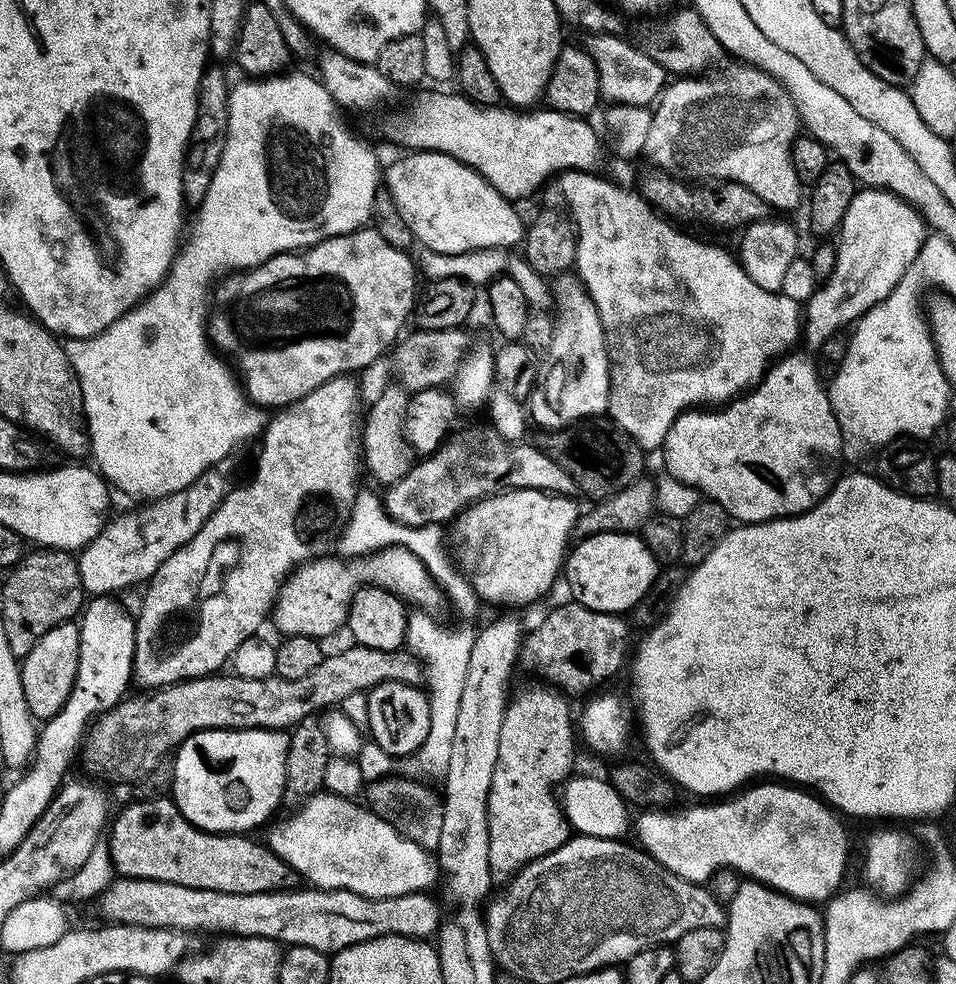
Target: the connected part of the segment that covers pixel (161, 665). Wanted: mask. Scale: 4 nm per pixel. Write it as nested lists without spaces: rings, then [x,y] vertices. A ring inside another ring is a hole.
[[[351,375],[335,376],[327,380],[320,388],[315,388],[310,394],[306,394],[295,404],[289,404],[277,411],[276,416],[267,421],[266,431],[263,433],[264,445],[260,448],[260,457],[256,460],[256,473],[249,478],[245,484],[238,483],[231,489],[228,496],[209,516],[209,520],[194,535],[188,544],[182,546],[176,552],[163,557],[160,567],[151,573],[152,585],[144,596],[144,605],[140,608],[140,616],[135,617],[136,621],[136,649],[132,659],[132,675],[135,683],[140,683],[144,690],[157,690],[167,688],[171,684],[177,684],[183,680],[190,680],[200,676],[211,676],[219,673],[220,668],[231,661],[234,650],[238,650],[240,643],[249,636],[255,636],[264,624],[266,617],[273,611],[273,604],[276,603],[281,584],[289,577],[290,573],[297,566],[309,559],[308,544],[316,548],[324,540],[324,531],[332,524],[336,511],[341,508],[342,513],[348,514],[354,504],[358,491],[356,475],[362,472],[362,451],[361,451],[361,429],[362,429],[362,408],[360,412],[360,392]]]

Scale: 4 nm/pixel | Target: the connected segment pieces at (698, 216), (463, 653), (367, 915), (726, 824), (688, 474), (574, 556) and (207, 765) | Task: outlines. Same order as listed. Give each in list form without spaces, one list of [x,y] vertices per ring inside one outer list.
[[[648,170],[640,180],[638,191],[653,208],[659,210],[665,217],[677,216],[680,220],[693,220],[696,224],[709,224],[712,228],[737,228],[743,229],[749,224],[763,220],[769,215],[768,203],[754,190],[744,184],[729,184],[720,182],[711,192],[708,186],[693,186],[683,179],[659,170]]]
[[[428,614],[409,615],[406,644],[426,667],[426,684],[432,687],[432,692],[429,691],[428,694],[431,706],[430,733],[426,736],[426,742],[418,749],[419,756],[422,756],[418,760],[418,766],[438,780],[443,777],[450,761],[463,682],[466,680],[471,648],[477,633],[468,628],[447,628],[446,625],[435,624],[432,620],[433,617]]]
[[[116,878],[99,897],[98,903],[105,921],[113,924],[179,930],[184,934],[204,931],[261,936],[284,946],[310,946],[329,954],[378,936],[409,936],[415,940],[432,938],[442,927],[440,908],[427,891],[377,900],[347,892],[345,888],[321,890],[315,886],[304,886],[301,892],[292,891],[230,894],[157,880]]]
[[[760,782],[757,784],[760,784],[757,788],[752,788],[753,786],[745,787],[743,791],[736,794],[741,794],[741,796],[733,795],[731,798],[728,798],[733,798],[733,800],[728,800],[725,804],[716,804],[720,802],[708,802],[705,803],[708,804],[705,808],[688,808],[685,812],[668,812],[672,810],[641,811],[644,813],[638,818],[636,816],[634,820],[635,827],[640,827],[641,841],[639,840],[639,843],[642,845],[643,850],[660,863],[662,867],[672,872],[674,875],[680,876],[684,880],[708,882],[706,880],[710,879],[719,868],[733,868],[736,872],[745,872],[745,874],[748,875],[745,877],[766,884],[769,888],[775,888],[777,892],[783,892],[784,895],[790,896],[794,900],[803,900],[805,902],[817,902],[816,900],[827,902],[831,900],[831,898],[837,894],[841,885],[844,884],[842,883],[844,880],[844,867],[848,864],[848,832],[840,825],[839,818],[841,819],[841,817],[837,815],[823,799],[817,798],[811,791],[801,790],[799,787],[789,786],[784,782]]]
[[[788,354],[783,358],[777,359],[772,367],[764,373],[763,380],[751,389],[747,394],[731,401],[727,406],[719,410],[688,410],[684,415],[677,418],[670,426],[670,430],[664,439],[662,455],[664,455],[664,464],[667,475],[676,480],[682,481],[684,485],[703,494],[707,499],[714,500],[721,504],[729,517],[733,521],[745,524],[765,524],[768,520],[777,518],[787,518],[789,516],[799,516],[802,512],[808,512],[816,507],[829,490],[836,485],[838,477],[841,475],[843,438],[840,437],[839,424],[835,418],[835,412],[831,408],[831,400],[828,397],[828,389],[825,381],[820,381],[820,376],[816,373],[816,364],[808,356],[796,356],[797,354]]]
[[[599,532],[596,536],[585,536],[581,544],[571,549],[566,556],[566,576],[568,572],[568,588],[572,591],[571,599],[577,604],[586,606],[595,612],[624,614],[643,601],[656,580],[658,561],[652,557],[652,551],[644,545],[639,535],[631,532]]]
[[[242,728],[239,730],[210,729],[196,732],[188,736],[175,749],[176,761],[172,764],[172,792],[171,799],[176,801],[178,810],[195,828],[201,828],[204,832],[219,832],[221,834],[248,834],[256,828],[279,804],[285,799],[284,785],[287,782],[286,758],[289,748],[289,737],[283,731],[264,731],[256,728]]]

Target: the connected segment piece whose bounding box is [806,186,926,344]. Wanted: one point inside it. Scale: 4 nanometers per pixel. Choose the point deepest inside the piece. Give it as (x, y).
(881, 236)

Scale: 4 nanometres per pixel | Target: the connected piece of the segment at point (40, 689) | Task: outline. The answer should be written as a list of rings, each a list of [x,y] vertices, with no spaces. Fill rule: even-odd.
[[[65,622],[46,630],[34,642],[34,650],[22,657],[20,677],[22,690],[26,694],[28,709],[37,721],[45,722],[62,710],[72,693],[74,678],[78,674],[78,642],[80,625],[76,622]]]

